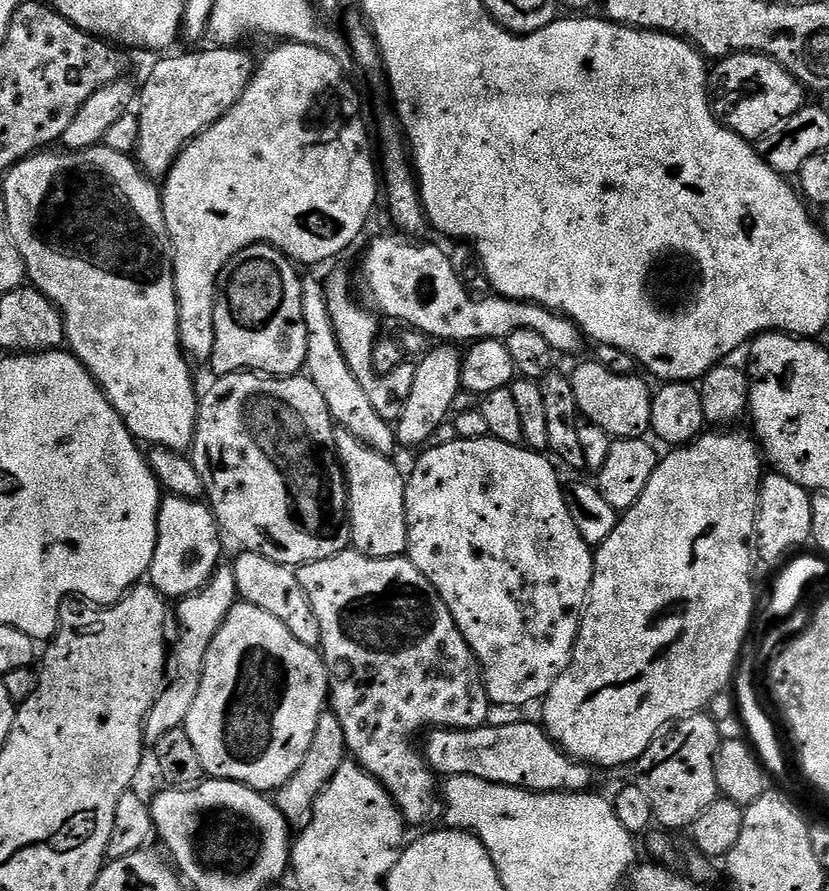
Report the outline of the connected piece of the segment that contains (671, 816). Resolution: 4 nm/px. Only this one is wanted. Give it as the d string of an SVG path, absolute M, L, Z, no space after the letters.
M693 714L685 716L645 750L638 761L640 773L634 777L634 783L649 798L657 825L691 829L702 810L706 810L706 806L718 798L716 756L720 753L721 743L716 720L708 714Z

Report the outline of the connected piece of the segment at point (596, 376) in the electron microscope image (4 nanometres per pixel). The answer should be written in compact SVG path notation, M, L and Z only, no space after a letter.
M588 358L585 364L571 369L570 375L578 410L587 423L606 430L613 440L639 440L651 433L654 392L651 387L648 389L649 381L643 375L615 372L602 366L595 358Z

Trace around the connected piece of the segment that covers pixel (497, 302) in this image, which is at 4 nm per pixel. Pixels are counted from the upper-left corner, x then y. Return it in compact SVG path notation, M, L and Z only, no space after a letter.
M395 234L396 236L376 236L368 244L368 249L364 252L364 261L360 264L360 276L364 279L364 288L368 291L368 296L372 299L372 304L384 316L389 316L392 320L401 320L404 326L411 326L415 331L423 333L425 336L431 338L436 342L456 342L452 340L468 340L467 342L475 342L478 340L503 340L507 341L510 334L514 334L514 330L534 330L538 334L542 334L542 338L546 338L546 342L550 342L553 353L564 356L572 356L575 352L580 352L586 345L586 337L581 332L578 325L573 320L568 319L567 316L561 316L559 312L552 312L548 308L543 308L541 304L528 304L524 300L508 300L504 296L497 296L495 294L484 294L477 298L473 293L469 292L467 286L460 281L458 274L452 265L452 257L447 251L443 252L440 248L435 248L432 244L420 244L424 242L417 242L415 239L409 238L403 234Z

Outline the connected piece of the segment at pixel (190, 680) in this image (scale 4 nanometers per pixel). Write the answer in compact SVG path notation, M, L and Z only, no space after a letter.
M221 566L212 575L212 580L193 596L183 597L174 608L174 624L180 627L180 633L174 636L174 667L170 672L164 692L158 702L150 710L148 720L144 723L145 741L161 740L170 730L181 727L190 714L190 706L194 706L194 698L198 698L198 690L202 682L202 670L206 650L210 650L210 642L214 642L214 634L226 622L226 614L238 603L234 570L231 566Z

